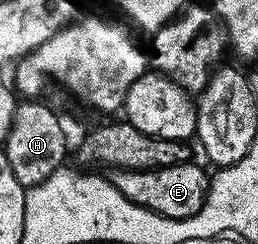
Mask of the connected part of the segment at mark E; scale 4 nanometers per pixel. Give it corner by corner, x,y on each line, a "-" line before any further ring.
103,157
94,159
88,166
89,174
96,181
100,181
112,193
116,193
124,201
136,205
141,211
151,211
169,219
191,219
202,212
206,198
210,192
211,180
206,179
197,166
177,167
176,169
132,169

